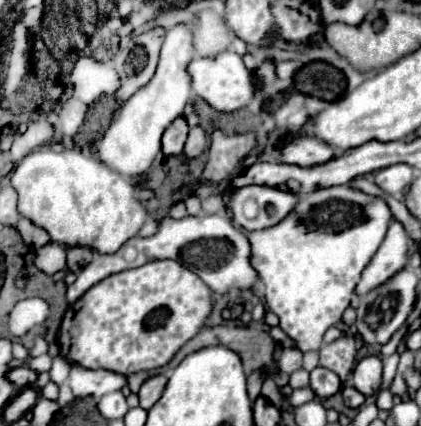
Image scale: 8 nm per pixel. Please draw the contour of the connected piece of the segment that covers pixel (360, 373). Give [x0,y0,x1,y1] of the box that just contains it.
[353,357,381,397]

